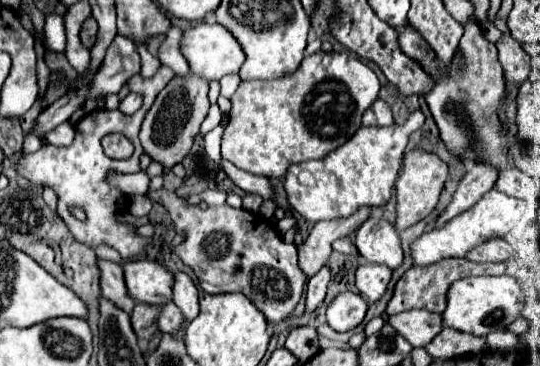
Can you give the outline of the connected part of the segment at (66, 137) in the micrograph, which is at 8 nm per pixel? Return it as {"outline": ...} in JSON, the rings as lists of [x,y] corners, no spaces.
{"outline":[[[70,121],[58,125],[54,131],[50,131],[46,135],[46,141],[56,145],[56,147],[66,147],[72,143],[72,139],[74,139],[74,125]]]}

